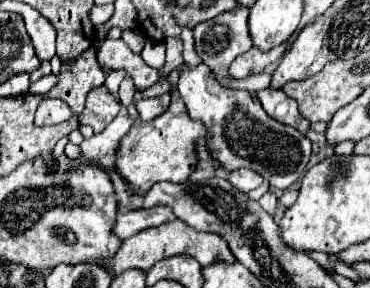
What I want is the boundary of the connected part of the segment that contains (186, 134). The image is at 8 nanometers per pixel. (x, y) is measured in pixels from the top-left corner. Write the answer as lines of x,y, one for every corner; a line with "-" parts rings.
173,91
173,103
163,115
151,121
135,123
121,139
115,171
129,183
131,191
137,195
147,193
159,181
183,183
195,169
195,143
199,137
205,137
205,127
189,119
181,95

